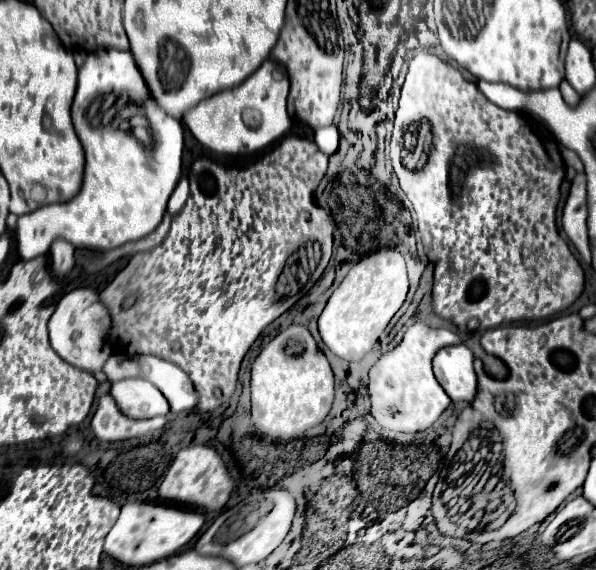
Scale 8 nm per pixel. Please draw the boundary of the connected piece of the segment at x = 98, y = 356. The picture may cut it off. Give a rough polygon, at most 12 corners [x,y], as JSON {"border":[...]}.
{"border":[[91,288],[67,292],[49,320],[53,350],[99,372],[111,316]]}

